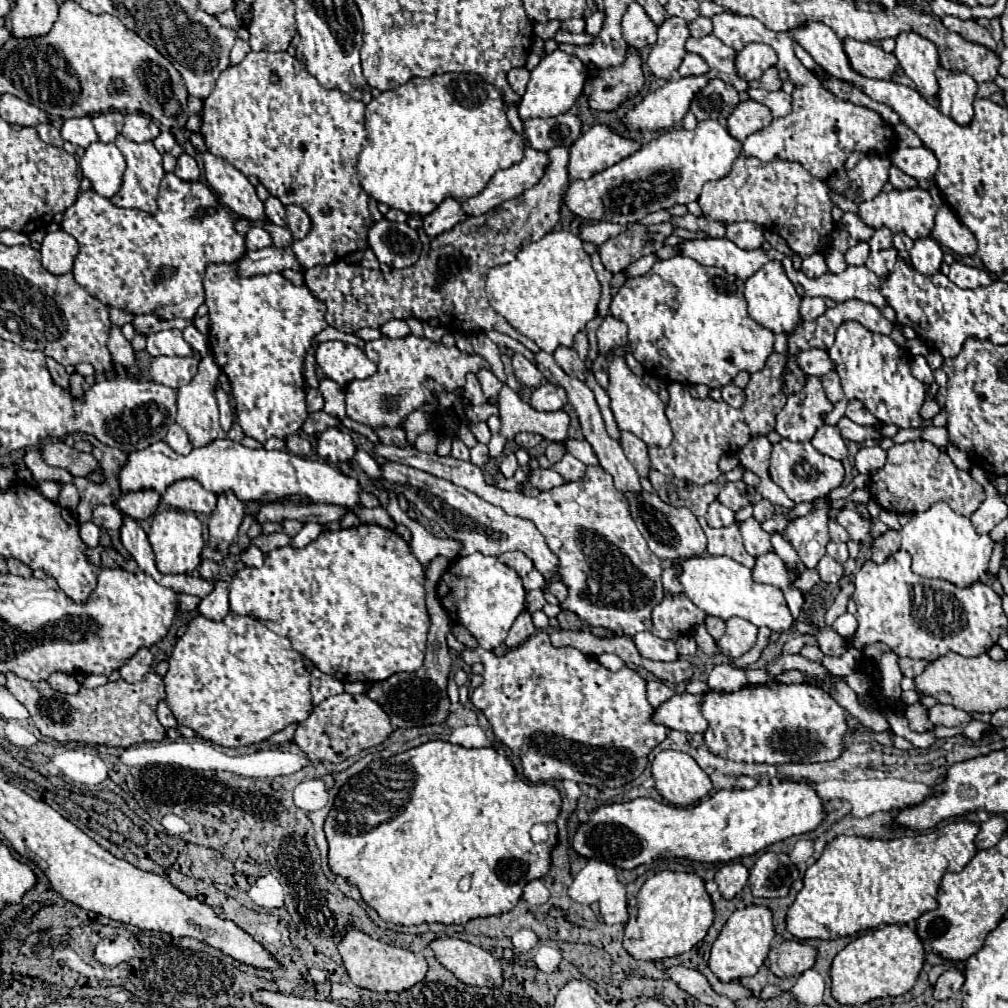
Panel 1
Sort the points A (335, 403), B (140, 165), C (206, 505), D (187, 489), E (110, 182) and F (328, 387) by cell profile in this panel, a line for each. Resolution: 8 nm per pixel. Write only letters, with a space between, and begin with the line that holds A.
A F
B
C D
E

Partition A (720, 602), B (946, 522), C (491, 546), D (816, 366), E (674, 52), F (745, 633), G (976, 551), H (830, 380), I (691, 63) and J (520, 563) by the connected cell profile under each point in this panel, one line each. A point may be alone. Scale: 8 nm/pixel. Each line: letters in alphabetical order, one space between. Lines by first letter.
A
B G
C
D
E
F
H
I
J

